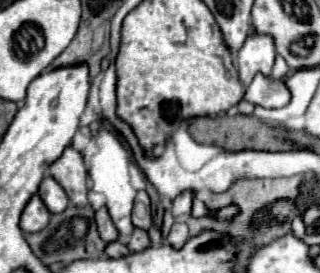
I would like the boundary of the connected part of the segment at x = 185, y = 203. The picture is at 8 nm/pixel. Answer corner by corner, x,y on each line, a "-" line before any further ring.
190,190
178,194
178,198
174,198
174,202
172,202
172,214
174,216
190,216
192,198
194,198
194,192
190,192

